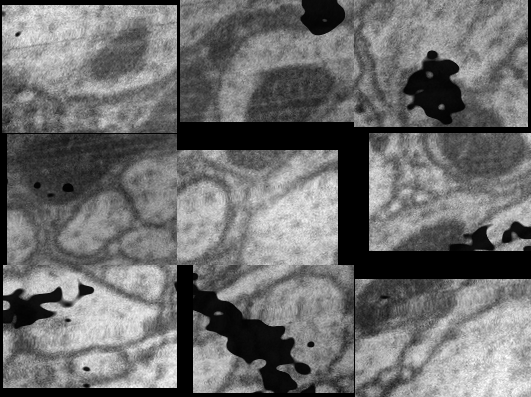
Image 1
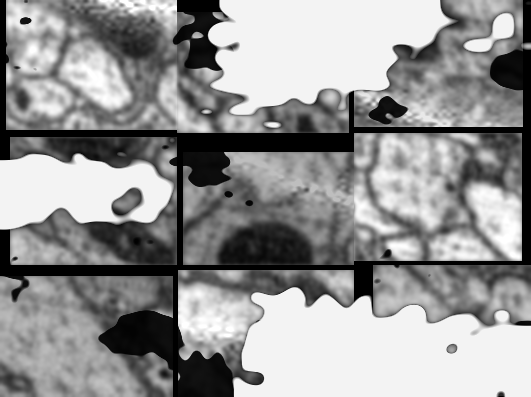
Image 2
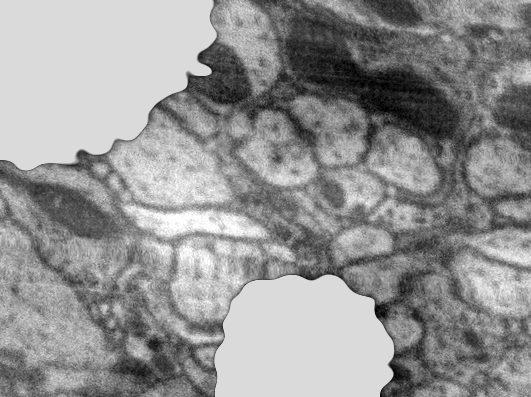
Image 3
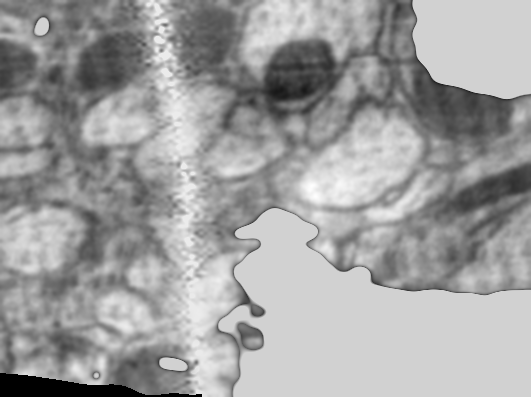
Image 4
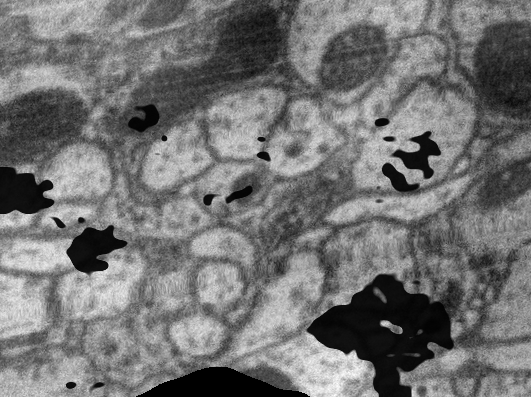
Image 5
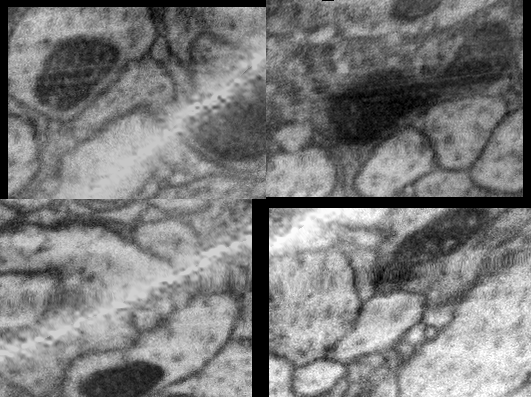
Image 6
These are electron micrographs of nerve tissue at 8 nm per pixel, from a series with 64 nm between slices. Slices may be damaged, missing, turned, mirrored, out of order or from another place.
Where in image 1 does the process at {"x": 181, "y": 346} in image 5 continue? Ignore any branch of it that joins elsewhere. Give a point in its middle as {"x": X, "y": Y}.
{"x": 94, "y": 365}

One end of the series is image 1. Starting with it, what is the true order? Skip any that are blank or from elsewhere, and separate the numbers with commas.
1, 6, 2, 3, 5, 4

